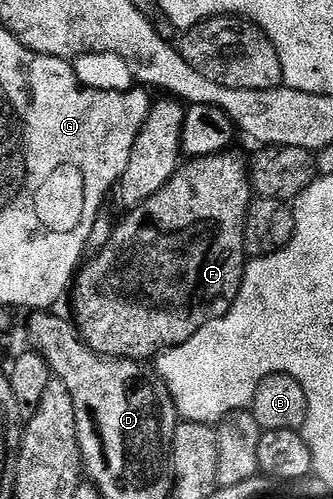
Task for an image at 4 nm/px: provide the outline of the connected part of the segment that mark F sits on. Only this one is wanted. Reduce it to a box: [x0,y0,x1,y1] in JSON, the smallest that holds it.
[72,151,252,363]

